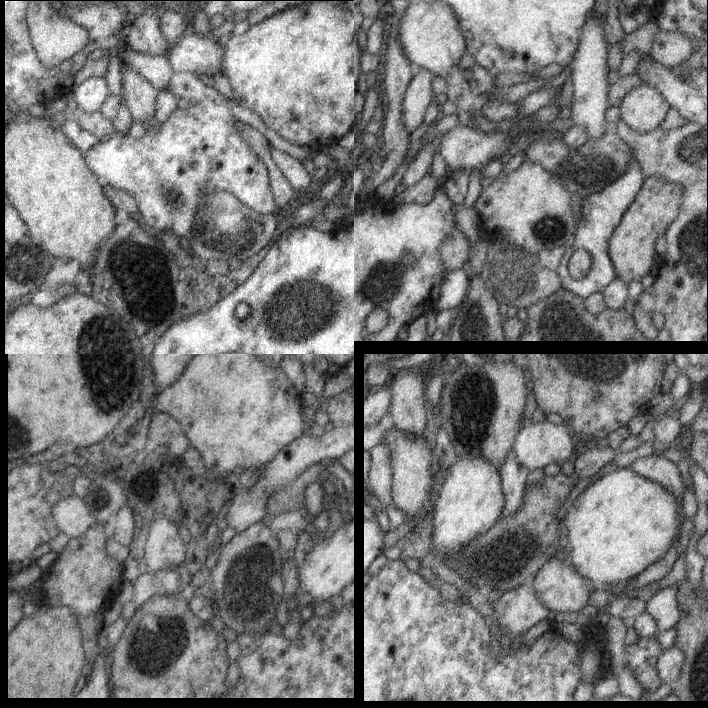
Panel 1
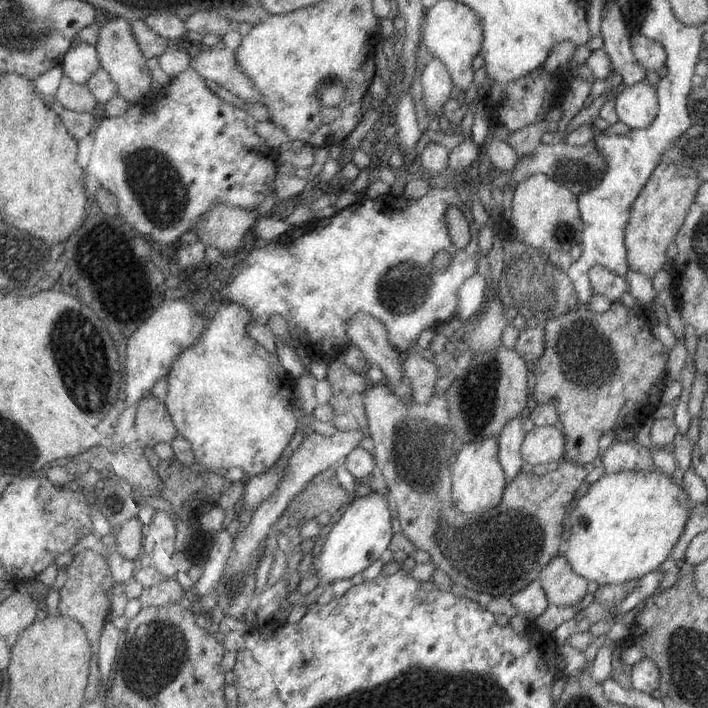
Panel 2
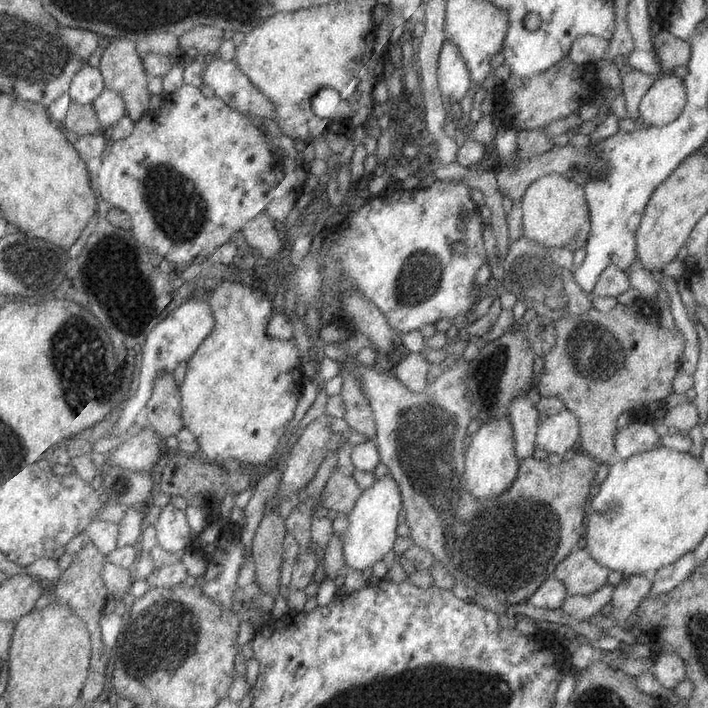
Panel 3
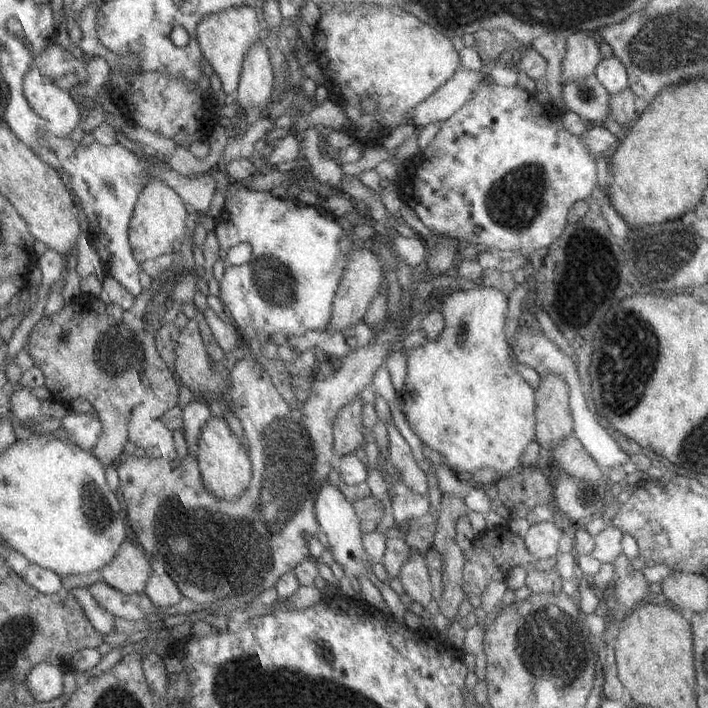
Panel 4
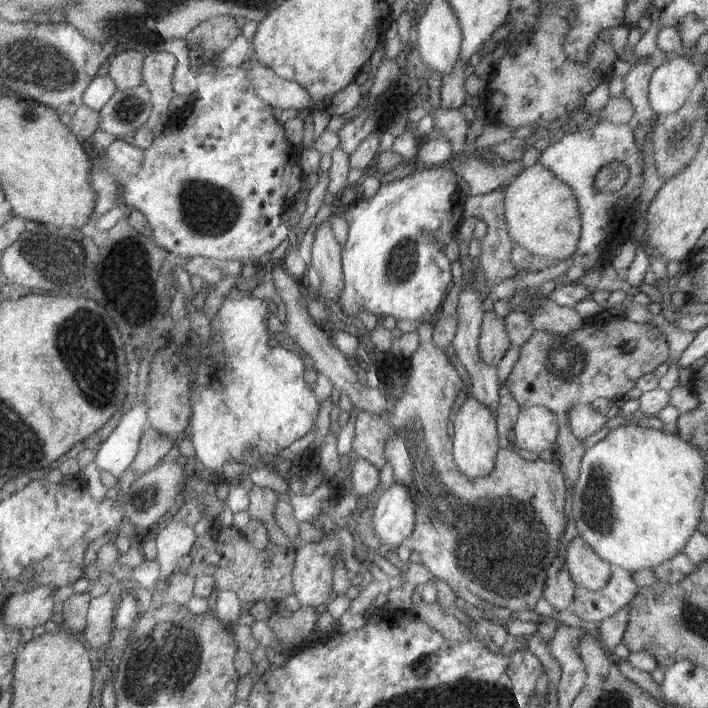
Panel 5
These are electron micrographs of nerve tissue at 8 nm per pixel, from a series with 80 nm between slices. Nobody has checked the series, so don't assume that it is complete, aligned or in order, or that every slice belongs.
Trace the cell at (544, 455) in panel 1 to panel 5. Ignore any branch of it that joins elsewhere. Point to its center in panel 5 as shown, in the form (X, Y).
(536, 428)

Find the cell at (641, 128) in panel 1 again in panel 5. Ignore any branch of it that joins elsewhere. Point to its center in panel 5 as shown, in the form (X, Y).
(671, 83)

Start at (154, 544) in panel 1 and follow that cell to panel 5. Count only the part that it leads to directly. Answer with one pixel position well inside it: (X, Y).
(175, 541)

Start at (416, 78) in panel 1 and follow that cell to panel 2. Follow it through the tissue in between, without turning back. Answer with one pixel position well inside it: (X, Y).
(436, 82)

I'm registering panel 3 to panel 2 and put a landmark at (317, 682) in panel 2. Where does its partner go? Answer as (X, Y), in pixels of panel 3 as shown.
(336, 676)

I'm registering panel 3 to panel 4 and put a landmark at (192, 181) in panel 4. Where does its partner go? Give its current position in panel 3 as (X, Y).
(518, 169)

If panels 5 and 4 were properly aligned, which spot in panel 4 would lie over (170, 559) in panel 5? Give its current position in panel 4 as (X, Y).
(547, 549)

